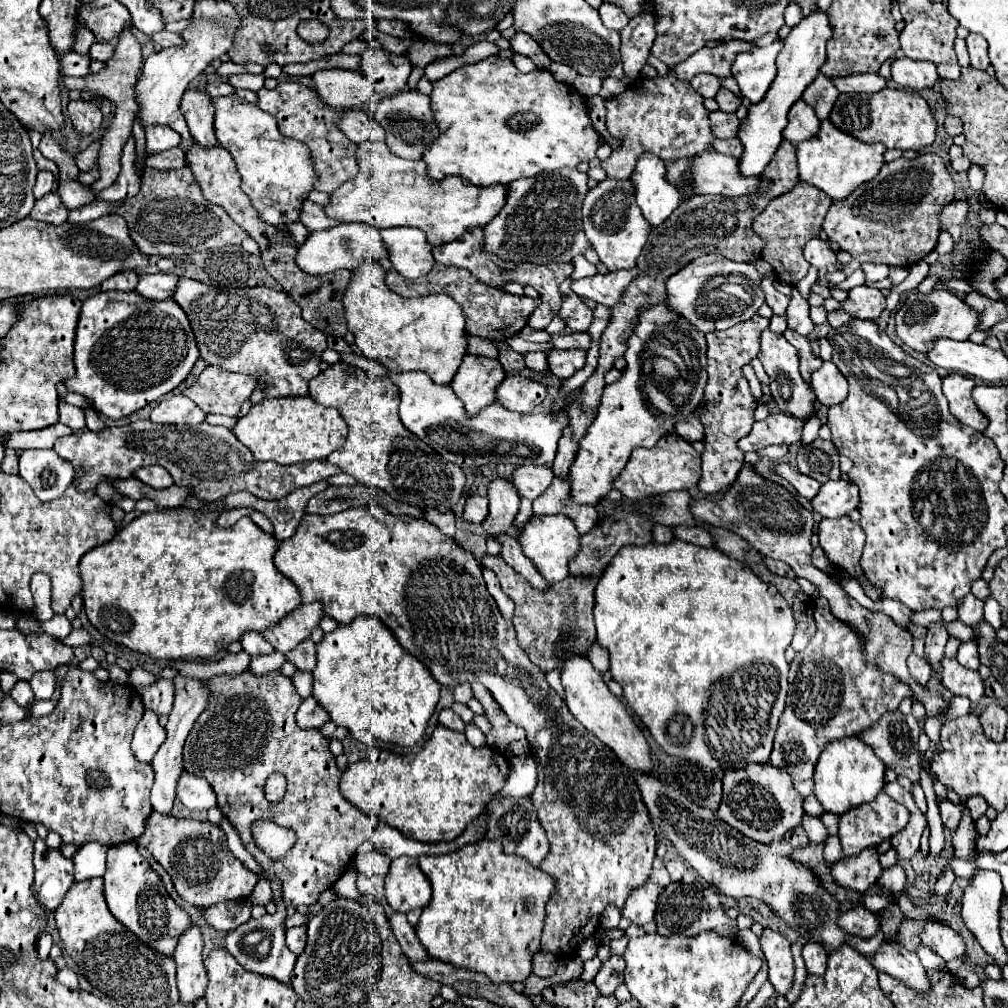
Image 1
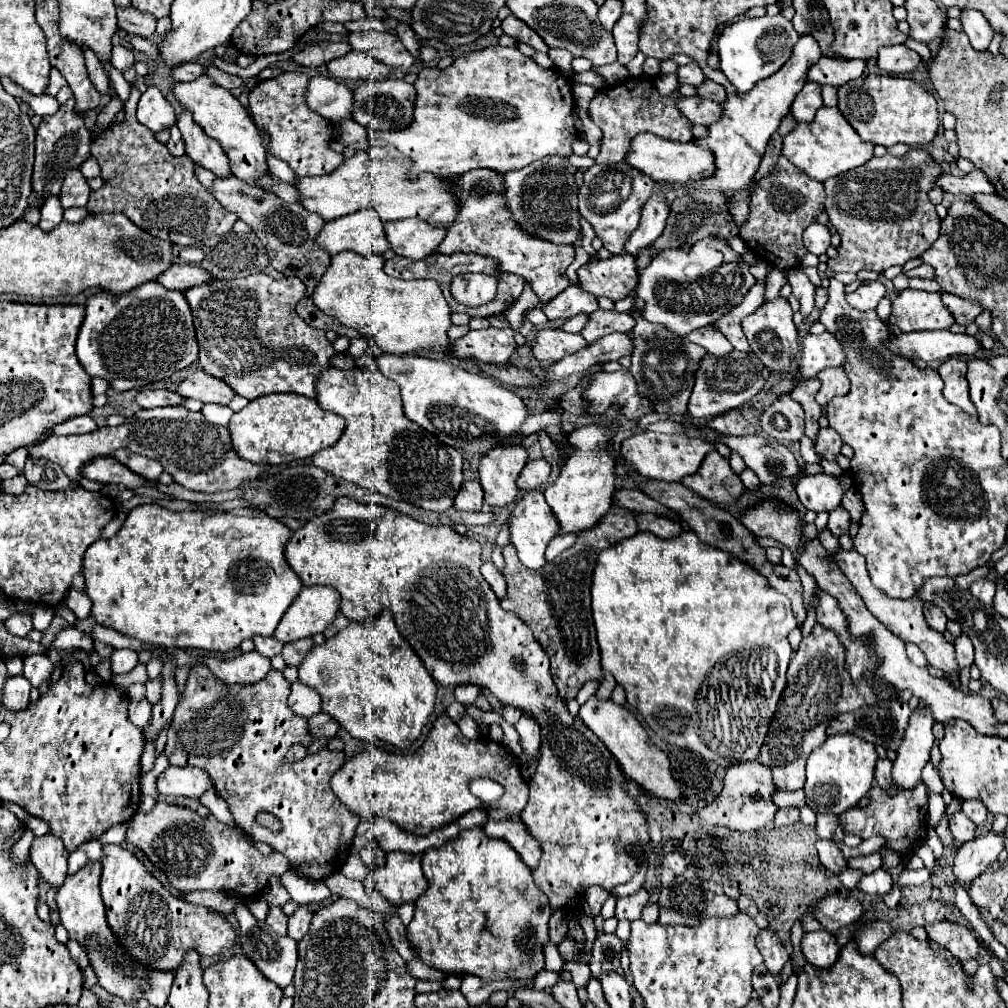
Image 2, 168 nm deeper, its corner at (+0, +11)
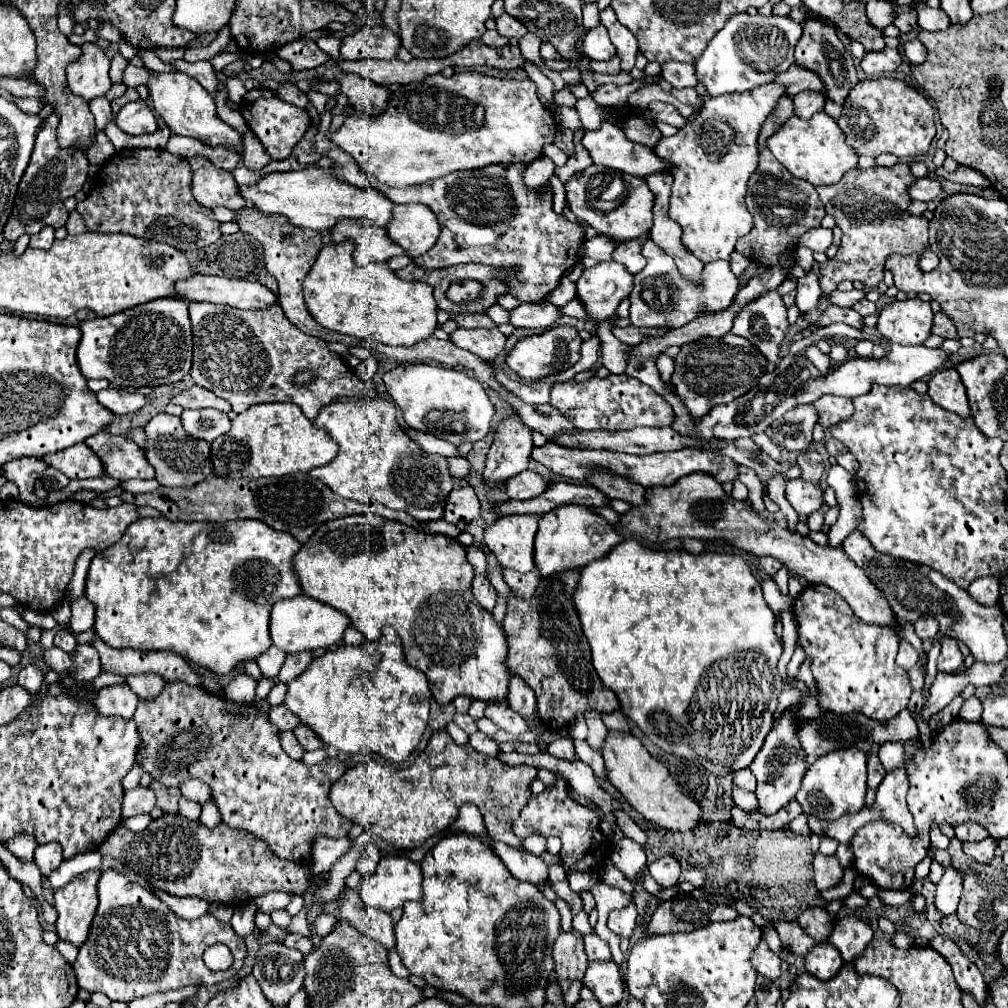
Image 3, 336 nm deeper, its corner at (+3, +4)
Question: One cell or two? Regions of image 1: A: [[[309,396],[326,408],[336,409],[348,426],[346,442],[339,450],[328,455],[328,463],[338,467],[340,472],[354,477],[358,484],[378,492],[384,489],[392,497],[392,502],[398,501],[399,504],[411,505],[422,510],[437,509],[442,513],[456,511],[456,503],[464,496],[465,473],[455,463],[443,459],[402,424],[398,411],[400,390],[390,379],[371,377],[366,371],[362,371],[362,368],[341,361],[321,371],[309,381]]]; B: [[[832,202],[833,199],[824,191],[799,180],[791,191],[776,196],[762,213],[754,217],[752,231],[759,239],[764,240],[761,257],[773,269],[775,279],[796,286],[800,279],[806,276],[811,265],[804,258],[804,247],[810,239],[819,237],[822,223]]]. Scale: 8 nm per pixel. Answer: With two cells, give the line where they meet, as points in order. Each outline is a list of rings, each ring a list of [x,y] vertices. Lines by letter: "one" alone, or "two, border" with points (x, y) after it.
A: one
B: one

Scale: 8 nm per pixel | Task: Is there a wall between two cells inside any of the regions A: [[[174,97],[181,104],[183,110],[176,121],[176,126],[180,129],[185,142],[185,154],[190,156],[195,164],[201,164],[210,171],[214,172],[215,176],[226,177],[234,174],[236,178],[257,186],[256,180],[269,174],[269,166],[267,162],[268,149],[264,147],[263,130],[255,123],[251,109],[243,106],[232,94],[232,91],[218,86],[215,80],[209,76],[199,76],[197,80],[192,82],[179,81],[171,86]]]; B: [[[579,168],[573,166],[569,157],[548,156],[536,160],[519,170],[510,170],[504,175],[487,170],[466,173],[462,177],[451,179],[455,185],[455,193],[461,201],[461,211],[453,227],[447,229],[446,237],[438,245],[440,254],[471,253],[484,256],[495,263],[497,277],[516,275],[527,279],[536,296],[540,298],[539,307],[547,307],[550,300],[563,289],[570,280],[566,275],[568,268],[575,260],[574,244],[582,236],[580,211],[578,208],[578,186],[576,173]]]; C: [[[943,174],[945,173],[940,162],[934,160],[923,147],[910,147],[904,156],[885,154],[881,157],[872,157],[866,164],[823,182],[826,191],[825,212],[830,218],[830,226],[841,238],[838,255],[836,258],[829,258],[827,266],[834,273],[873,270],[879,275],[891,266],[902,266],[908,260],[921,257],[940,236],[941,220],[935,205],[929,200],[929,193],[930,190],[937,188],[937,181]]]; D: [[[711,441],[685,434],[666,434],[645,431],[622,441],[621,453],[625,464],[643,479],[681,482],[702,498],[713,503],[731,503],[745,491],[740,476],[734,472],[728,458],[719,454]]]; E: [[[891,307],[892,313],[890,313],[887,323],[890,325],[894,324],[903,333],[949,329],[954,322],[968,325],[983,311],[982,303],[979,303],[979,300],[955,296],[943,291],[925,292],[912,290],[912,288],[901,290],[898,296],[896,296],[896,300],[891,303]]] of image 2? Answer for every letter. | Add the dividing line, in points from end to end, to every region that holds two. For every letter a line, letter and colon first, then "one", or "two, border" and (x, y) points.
A: two, border (183, 109), (187, 109), (193, 119), (225, 151), (229, 170), (232, 173)
B: two, border (503, 175), (503, 206), (517, 227), (535, 238), (572, 245)
C: one
D: two, border (713, 449), (701, 460), (697, 470), (693, 474), (686, 475), (681, 481)
E: two, border (941, 291), (941, 302), (953, 315), (955, 321)

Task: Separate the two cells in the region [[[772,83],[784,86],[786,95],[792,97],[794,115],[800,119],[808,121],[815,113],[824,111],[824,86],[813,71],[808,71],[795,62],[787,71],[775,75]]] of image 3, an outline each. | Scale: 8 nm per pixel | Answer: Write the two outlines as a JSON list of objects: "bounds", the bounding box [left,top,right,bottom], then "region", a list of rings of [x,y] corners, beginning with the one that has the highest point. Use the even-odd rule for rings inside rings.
[{"bounds":[772,62,824,97],"region":[[[795,62],[787,71],[782,72],[772,79],[772,83],[778,86],[784,86],[786,95],[789,97],[798,95],[802,91],[820,91],[824,92],[823,83],[820,82],[819,77],[813,71],[808,71],[800,67]]]},{"bounds":[792,91,826,121],"region":[[[802,91],[792,98],[794,104],[794,115],[800,119],[808,121],[815,115],[824,111],[826,97],[824,92],[820,91]]]}]

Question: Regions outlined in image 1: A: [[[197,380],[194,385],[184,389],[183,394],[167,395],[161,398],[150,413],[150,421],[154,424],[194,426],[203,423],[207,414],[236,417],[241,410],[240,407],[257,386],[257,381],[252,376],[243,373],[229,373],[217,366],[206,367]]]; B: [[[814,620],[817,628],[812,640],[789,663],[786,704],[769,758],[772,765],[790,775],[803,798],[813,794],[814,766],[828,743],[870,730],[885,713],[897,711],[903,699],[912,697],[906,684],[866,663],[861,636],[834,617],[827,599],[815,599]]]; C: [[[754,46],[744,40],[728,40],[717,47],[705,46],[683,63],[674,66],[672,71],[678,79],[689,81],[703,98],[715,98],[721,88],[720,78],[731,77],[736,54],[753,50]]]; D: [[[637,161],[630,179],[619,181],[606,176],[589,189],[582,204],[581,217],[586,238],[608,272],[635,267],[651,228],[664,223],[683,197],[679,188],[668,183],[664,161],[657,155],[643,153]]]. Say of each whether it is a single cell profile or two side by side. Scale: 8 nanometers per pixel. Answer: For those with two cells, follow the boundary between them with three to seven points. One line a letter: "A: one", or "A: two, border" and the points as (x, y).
A: two, border (183, 394), (195, 404), (207, 413)
B: one
C: two, border (719, 78), (710, 72), (698, 72), (688, 80)
D: two, border (630, 179), (634, 187), (634, 198), (638, 209), (651, 227)

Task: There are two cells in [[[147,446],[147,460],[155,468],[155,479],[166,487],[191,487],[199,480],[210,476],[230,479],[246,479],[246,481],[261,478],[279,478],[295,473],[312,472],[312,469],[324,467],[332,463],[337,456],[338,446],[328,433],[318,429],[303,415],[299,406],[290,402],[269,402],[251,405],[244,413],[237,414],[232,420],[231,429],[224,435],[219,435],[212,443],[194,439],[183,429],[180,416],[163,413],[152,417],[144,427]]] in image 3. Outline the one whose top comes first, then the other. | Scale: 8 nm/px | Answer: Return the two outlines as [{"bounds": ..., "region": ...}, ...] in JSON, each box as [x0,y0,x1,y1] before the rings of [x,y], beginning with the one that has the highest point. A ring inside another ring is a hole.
[{"bounds":[210,402,338,479],"region":[[[290,402],[251,405],[232,420],[231,429],[213,440],[210,461],[214,476],[230,479],[279,478],[332,463],[338,446],[328,433],[318,429]]]},{"bounds":[144,413,214,487],"region":[[[163,413],[152,417],[144,427],[147,446],[147,460],[155,468],[155,479],[166,487],[191,487],[199,480],[214,476],[210,461],[211,443],[194,439],[183,429],[180,416]]]}]

